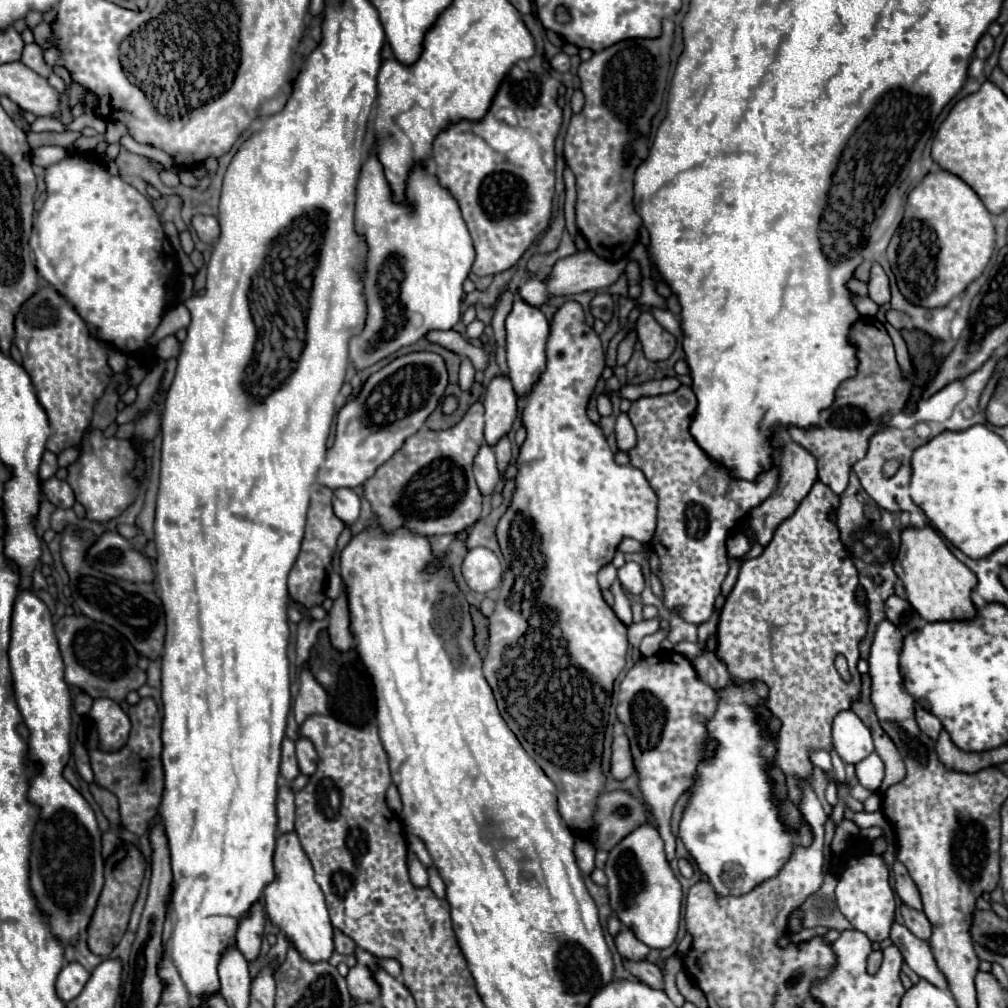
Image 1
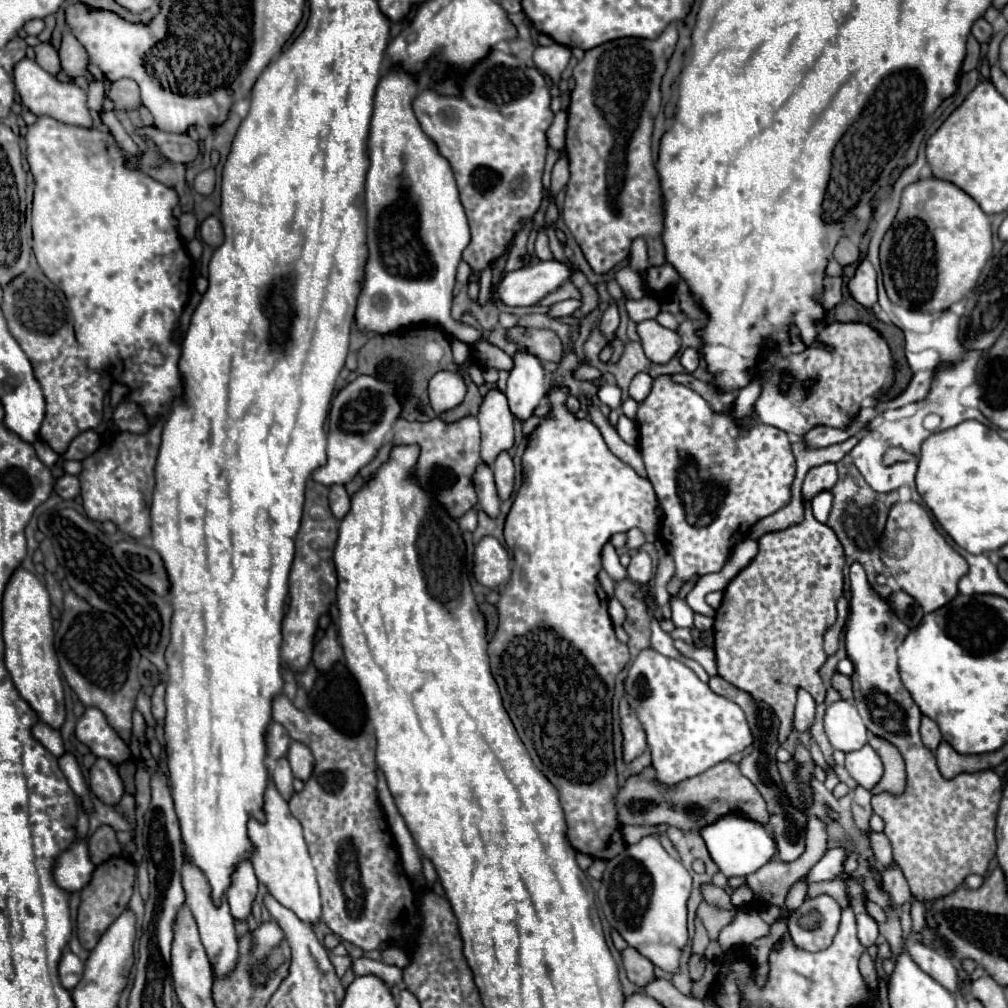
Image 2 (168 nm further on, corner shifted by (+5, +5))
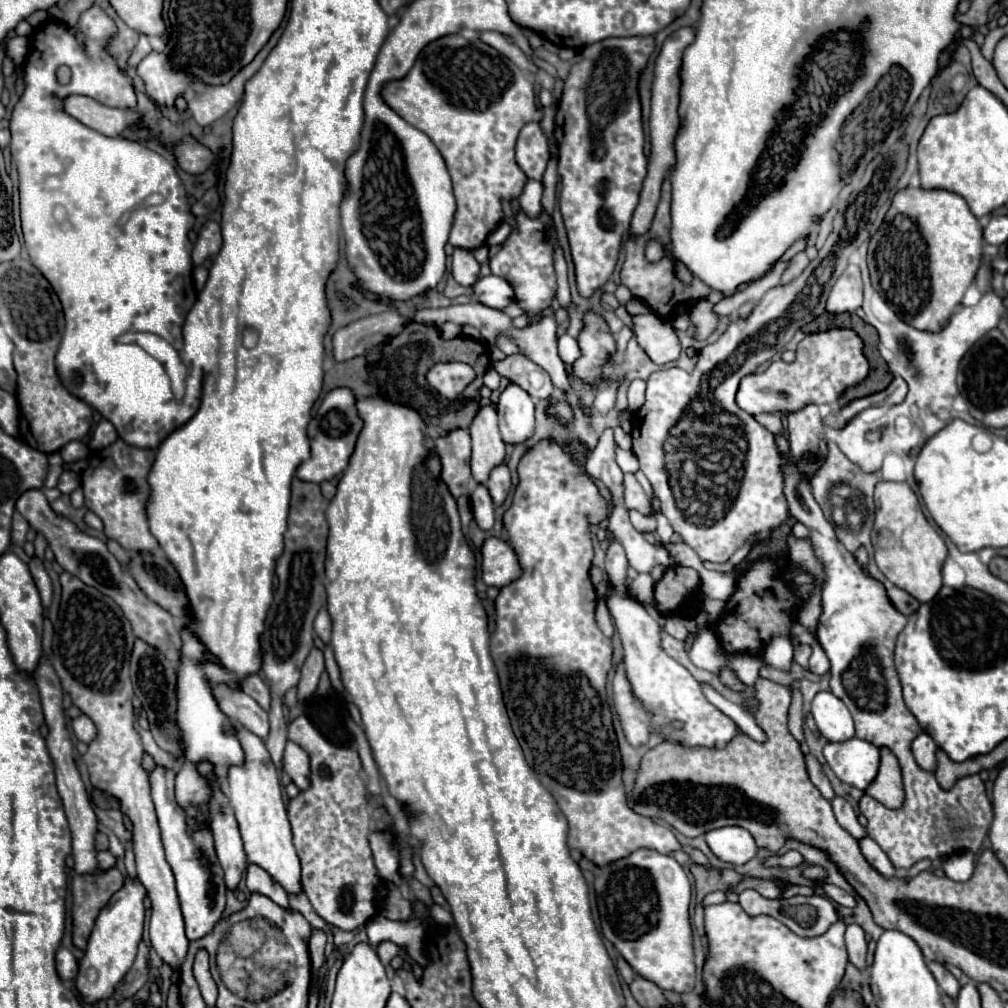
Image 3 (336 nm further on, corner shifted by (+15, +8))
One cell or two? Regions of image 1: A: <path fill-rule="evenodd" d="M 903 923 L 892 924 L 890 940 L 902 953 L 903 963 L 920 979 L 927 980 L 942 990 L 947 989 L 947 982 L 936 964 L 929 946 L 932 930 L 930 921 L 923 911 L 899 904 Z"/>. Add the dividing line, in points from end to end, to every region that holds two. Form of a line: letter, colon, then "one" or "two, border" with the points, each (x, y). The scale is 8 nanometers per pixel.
A: two, border (902, 923), (915, 935), (928, 943)

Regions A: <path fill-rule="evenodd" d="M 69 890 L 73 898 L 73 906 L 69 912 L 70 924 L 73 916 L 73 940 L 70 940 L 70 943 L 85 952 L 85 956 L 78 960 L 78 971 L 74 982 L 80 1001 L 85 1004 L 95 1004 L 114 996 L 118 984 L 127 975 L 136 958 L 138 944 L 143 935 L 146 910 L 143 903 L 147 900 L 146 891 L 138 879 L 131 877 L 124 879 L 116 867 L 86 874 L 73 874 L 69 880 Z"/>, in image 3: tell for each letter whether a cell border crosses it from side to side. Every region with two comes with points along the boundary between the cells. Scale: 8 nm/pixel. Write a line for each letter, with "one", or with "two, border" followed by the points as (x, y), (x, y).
A: two, border (124, 879), (122, 886), (96, 915), (92, 930), (87, 938), (85, 950)

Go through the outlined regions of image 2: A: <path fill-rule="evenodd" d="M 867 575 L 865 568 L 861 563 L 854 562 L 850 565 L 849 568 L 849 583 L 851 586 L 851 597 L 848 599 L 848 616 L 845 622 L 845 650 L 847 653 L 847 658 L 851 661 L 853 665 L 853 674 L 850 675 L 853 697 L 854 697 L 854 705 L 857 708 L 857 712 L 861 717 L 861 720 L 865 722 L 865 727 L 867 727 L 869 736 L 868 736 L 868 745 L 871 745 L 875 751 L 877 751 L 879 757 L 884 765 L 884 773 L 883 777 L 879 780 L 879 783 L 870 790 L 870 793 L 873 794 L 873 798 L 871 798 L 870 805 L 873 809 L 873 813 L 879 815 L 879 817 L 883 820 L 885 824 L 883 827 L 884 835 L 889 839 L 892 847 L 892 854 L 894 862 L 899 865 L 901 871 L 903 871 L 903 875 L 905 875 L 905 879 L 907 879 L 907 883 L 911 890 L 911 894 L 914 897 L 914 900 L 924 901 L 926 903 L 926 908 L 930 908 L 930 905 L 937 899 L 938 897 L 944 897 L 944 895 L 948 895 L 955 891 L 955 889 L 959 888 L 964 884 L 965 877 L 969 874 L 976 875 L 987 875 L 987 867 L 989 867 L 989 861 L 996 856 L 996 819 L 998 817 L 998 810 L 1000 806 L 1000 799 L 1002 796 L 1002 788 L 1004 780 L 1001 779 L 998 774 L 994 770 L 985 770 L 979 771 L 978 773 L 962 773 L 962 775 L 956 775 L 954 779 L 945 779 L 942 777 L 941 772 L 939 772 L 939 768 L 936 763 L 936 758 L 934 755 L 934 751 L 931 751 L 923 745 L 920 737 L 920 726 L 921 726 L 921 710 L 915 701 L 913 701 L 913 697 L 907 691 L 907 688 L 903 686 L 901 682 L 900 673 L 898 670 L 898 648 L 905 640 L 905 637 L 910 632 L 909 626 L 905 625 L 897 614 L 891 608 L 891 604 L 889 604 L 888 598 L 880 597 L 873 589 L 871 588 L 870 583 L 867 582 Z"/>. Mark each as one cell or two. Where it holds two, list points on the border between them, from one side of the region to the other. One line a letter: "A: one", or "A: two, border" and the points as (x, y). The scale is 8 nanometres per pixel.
A: two, border (869, 734), (888, 740), (905, 763), (904, 790), (899, 794), (879, 792), (873, 795)

